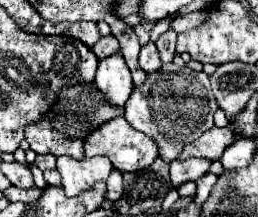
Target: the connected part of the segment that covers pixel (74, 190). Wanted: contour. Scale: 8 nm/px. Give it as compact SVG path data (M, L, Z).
M58 157L58 171L62 175L62 187L68 197L90 189L98 181L106 181L112 171L112 161L108 157Z

